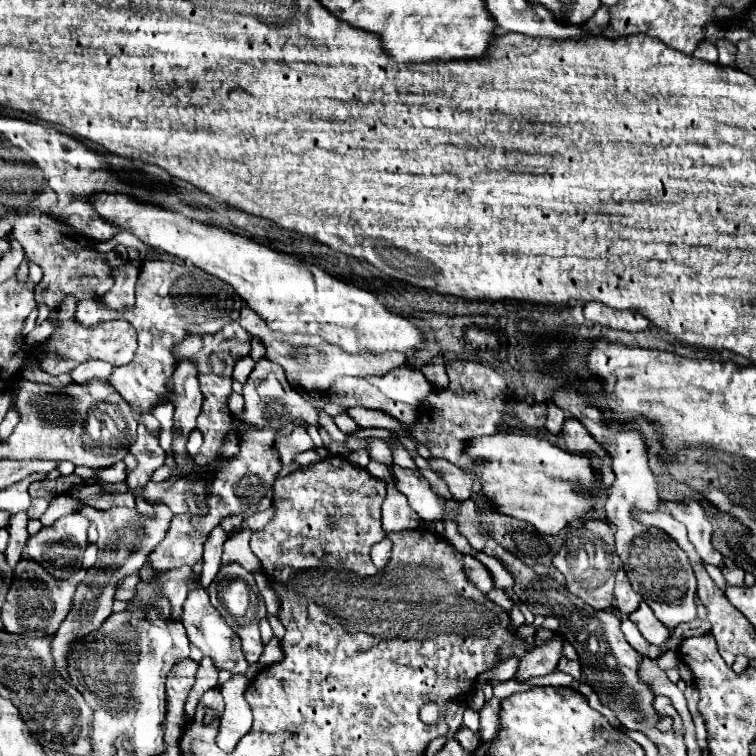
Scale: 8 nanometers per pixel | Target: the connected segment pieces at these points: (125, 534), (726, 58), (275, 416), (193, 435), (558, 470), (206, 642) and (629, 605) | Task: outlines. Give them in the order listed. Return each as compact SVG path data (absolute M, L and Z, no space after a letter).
M154 503L154 511L156 511L156 517L148 519L148 517L136 515L136 511L132 511L128 507L116 507L116 509L108 509L108 511L96 511L92 507L78 509L80 515L84 515L96 523L98 533L100 533L96 545L98 545L100 553L98 553L96 567L92 567L96 579L84 577L84 581L78 585L74 605L72 605L68 617L62 621L60 629L56 631L54 641L52 641L52 655L56 661L56 669L60 669L60 673L64 677L66 677L64 653L68 653L68 645L72 641L76 641L76 637L84 637L102 625L102 621L112 613L112 601L114 601L112 597L114 597L116 583L122 577L138 573L142 569L142 565L146 563L148 553L164 539L164 533L168 531L168 525L172 519L172 511L162 503Z
M718 39L716 49L718 49L718 63L720 65L734 65L736 47L728 39Z
M262 359L256 363L256 367L252 369L252 373L248 375L246 383L244 383L244 413L242 419L250 425L264 425L264 427L284 427L288 423L292 423L294 419L304 419L310 425L318 427L318 415L314 411L314 407L310 405L308 399L304 399L298 389L294 385L290 385L286 379L280 381L280 377L284 379L284 371L282 367L270 363L268 359Z
M194 429L190 433L186 445L187 450L191 453L193 459L195 459L195 453L198 453L200 444L203 444L203 436L198 429Z
M498 433L498 435L490 435L490 437L474 437L468 441L466 453L470 453L472 457L486 459L478 479L482 481L482 489L484 489L488 501L492 501L504 515L512 515L516 519L524 519L524 521L536 525L536 529L540 533L556 535L566 525L570 525L574 521L582 521L584 515L594 507L592 491L596 487L596 471L590 465L592 463L590 455L586 455L586 453L568 453L568 451L552 445L550 441L538 439L530 433L526 433L526 435Z
M194 587L188 591L188 599L184 601L184 611L182 611L182 625L186 627L188 639L192 645L196 645L204 655L212 657L214 665L218 669L228 669L230 673L246 673L250 663L244 659L244 653L240 649L240 639L232 631L230 625L222 619L222 615L210 605L208 593L200 587Z
M618 569L616 573L616 607L620 613L632 613L640 603L642 603L642 595L636 593L628 581L628 575L624 569Z

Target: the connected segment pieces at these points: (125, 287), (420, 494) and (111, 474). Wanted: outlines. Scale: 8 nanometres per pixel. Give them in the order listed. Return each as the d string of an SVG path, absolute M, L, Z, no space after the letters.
M128 261L112 271L114 285L108 293L100 297L102 305L114 311L132 309L134 307L134 285L140 273L140 261Z
M392 465L390 471L396 479L396 489L400 489L408 497L412 509L422 517L422 521L432 523L432 521L444 519L442 497L438 497L430 489L430 483L424 479L424 475L420 471L402 469L398 465Z
M122 461L114 463L112 467L106 467L106 469L96 469L96 479L100 481L106 481L106 483L120 483L126 479L126 465Z

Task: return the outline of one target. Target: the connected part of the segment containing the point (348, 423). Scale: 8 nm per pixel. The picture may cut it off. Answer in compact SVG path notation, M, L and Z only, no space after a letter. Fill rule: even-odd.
M342 413L338 417L334 417L334 423L338 425L338 429L346 435L352 435L352 433L358 433L360 427L356 425L356 421L352 421L352 417L348 417L348 413Z

